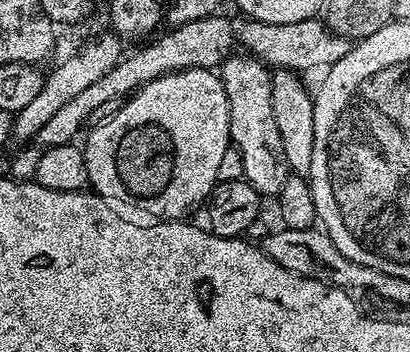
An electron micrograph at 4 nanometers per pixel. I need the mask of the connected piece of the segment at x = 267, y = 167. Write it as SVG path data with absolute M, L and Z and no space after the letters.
M233 54L220 65L218 75L230 106L230 144L242 154L243 179L258 190L261 198L276 198L286 185L290 169L286 149L282 146L282 133L274 123L272 72L267 64L251 54Z

